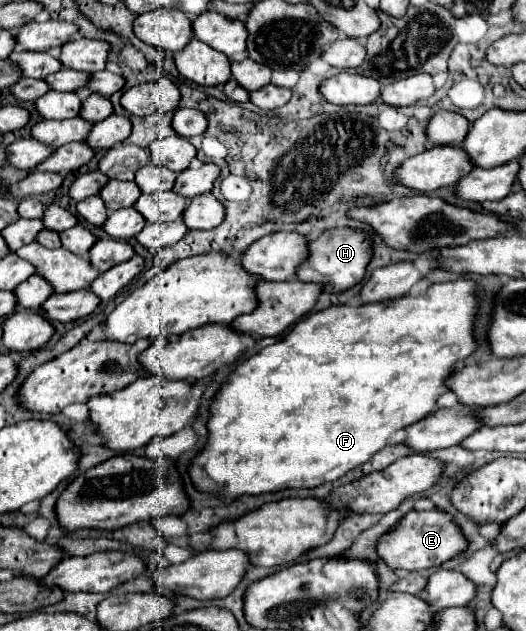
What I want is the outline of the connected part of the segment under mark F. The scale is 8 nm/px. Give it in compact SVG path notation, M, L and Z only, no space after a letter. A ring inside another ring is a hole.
M454 280L454 282L444 282L444 284L432 284L426 294L420 296L402 296L394 298L390 302L372 302L372 304L362 304L362 306L330 306L320 312L312 312L306 318L302 318L286 338L280 342L266 346L258 354L250 356L246 362L238 364L238 368L232 372L228 382L222 386L222 390L216 394L212 406L210 406L210 420L208 420L208 444L204 450L194 458L190 466L190 476L196 488L204 492L214 492L218 494L224 502L232 502L236 496L242 494L264 494L264 492L276 492L284 488L314 488L324 482L334 482L340 476L344 476L348 470L368 462L376 452L386 448L390 436L406 428L422 418L426 418L434 408L438 398L448 392L450 388L446 386L446 380L450 374L456 370L456 362L462 362L468 358L476 348L476 338L474 338L474 326L476 318L480 314L480 304L478 304L478 292L480 284L474 280Z

